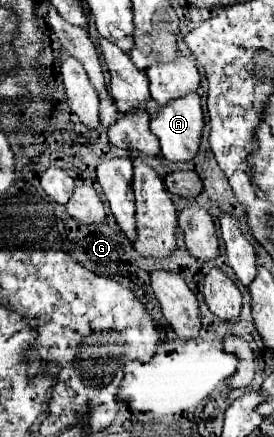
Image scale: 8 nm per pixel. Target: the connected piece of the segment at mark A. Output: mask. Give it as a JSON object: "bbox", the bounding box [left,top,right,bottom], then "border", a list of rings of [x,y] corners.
{"bbox":[150,93,204,163],"border":[[[192,93],[192,95],[186,95],[184,99],[176,99],[176,101],[164,105],[164,107],[160,107],[158,115],[150,121],[150,129],[160,139],[160,153],[168,161],[178,161],[178,163],[192,161],[198,153],[200,137],[202,137],[202,129],[204,129],[200,95]]]}

